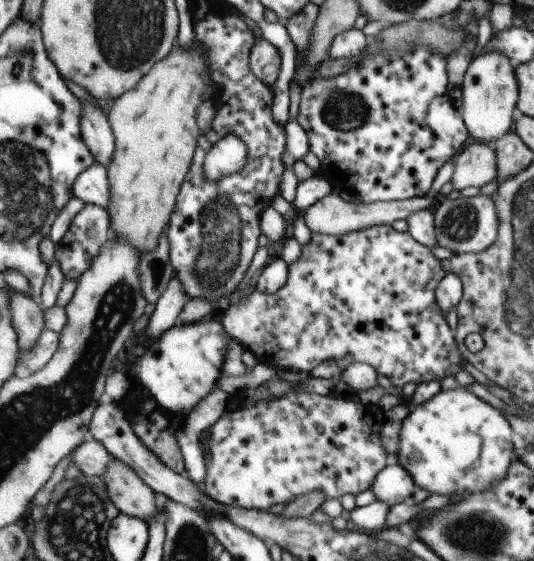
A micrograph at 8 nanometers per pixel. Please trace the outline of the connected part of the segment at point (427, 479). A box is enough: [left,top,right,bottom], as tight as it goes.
[397,386,512,499]

